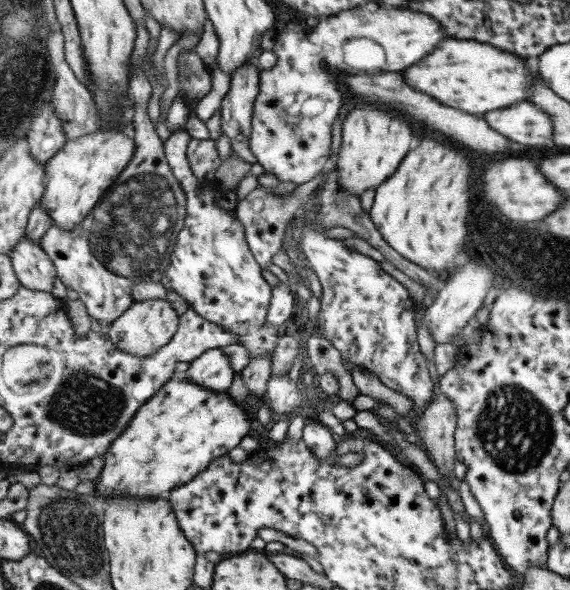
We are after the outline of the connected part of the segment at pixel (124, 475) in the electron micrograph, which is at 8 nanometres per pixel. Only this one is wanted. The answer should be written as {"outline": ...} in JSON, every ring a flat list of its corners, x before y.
{"outline":[[170,379,151,400,137,411,127,431,114,440,104,454,104,466,96,480,95,494,103,500,107,496,140,496,140,498,161,498,168,496,177,487,185,486,196,476,205,472,220,456,227,455,241,444,241,440,252,434,245,408,235,403,228,392,215,392,203,388,192,380]]}

